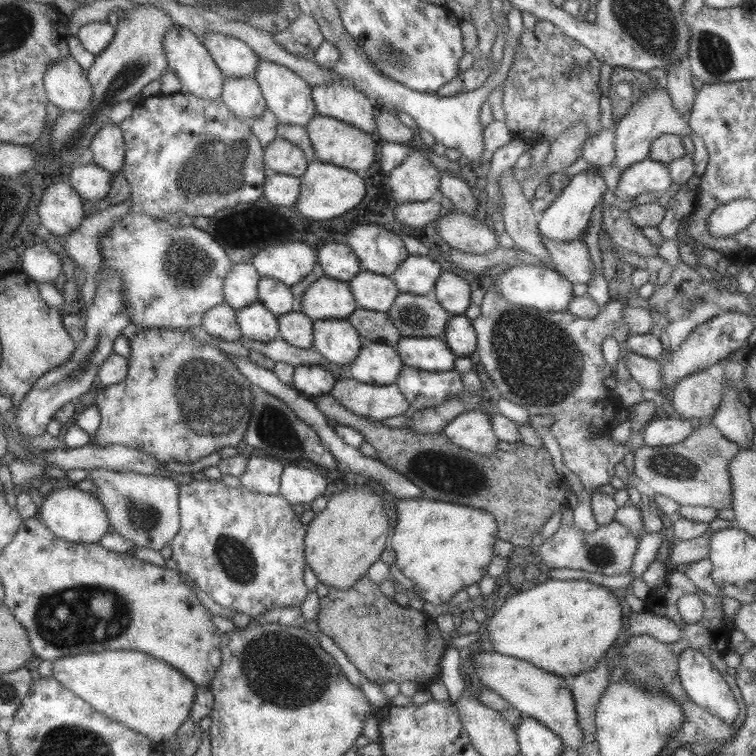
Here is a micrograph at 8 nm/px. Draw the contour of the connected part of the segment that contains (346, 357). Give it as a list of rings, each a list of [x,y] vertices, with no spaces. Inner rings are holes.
[[[347,319],[314,320],[312,347],[333,364],[347,368],[364,343]]]

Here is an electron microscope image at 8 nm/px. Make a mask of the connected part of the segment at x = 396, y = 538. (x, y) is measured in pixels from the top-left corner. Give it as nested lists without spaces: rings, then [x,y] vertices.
[[[411,498],[397,500],[395,514],[395,527],[390,542],[390,549],[395,555],[394,566],[400,569],[404,577],[409,578],[413,583],[414,593],[425,603],[447,604],[456,593],[466,590],[471,584],[479,583],[486,574],[487,565],[493,556],[493,544],[498,538],[496,520],[493,520],[489,512],[450,502]]]

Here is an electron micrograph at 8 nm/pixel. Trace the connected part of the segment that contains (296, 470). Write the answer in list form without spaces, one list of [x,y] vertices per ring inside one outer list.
[[[285,464],[280,474],[278,494],[289,504],[307,504],[318,496],[326,495],[326,484],[322,471]]]

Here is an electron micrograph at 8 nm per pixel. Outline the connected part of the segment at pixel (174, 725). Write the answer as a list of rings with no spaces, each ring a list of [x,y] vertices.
[[[141,652],[84,653],[56,659],[52,662],[52,677],[75,696],[87,703],[93,711],[108,720],[121,722],[123,726],[146,736],[151,742],[165,744],[176,734],[179,726],[189,719],[190,706],[193,704],[196,684],[184,674],[161,660]]]

